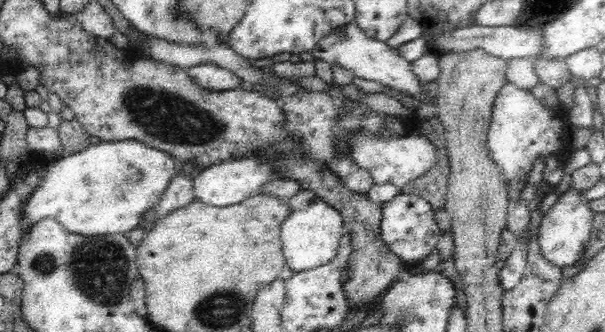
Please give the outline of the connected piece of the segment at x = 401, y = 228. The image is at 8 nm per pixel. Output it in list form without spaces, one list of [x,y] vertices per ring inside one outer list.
[[[401,192],[382,204],[380,238],[388,246],[388,250],[400,259],[403,266],[422,264],[438,246],[442,234],[435,219],[435,212],[429,201],[423,197]]]

